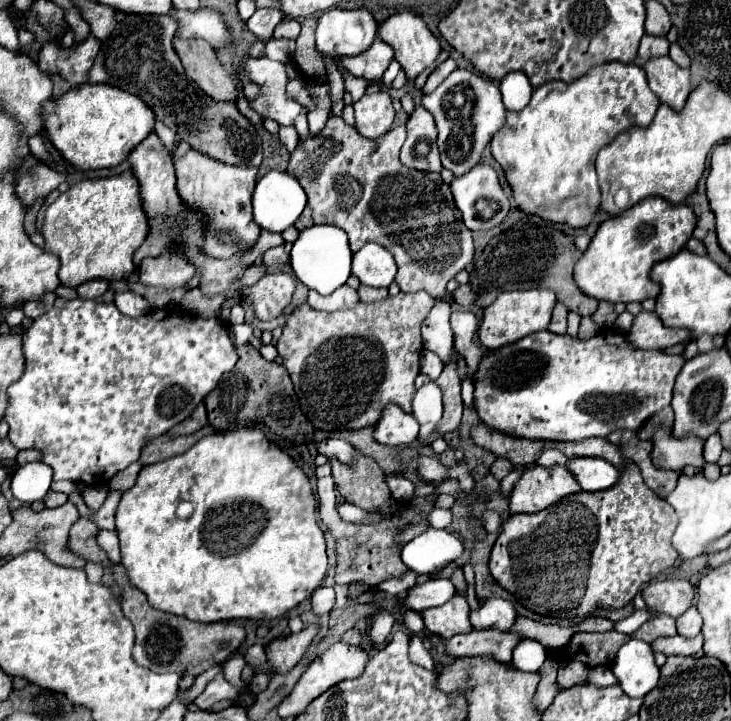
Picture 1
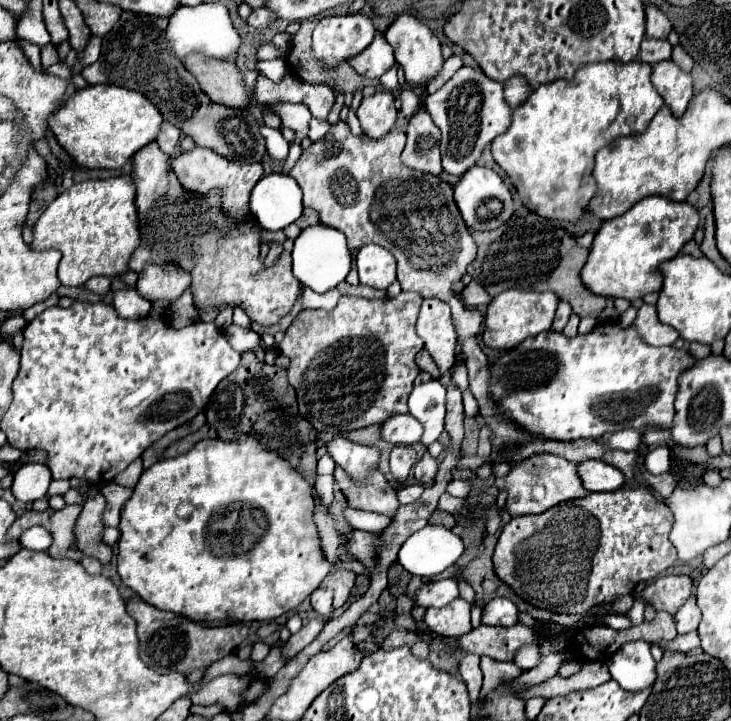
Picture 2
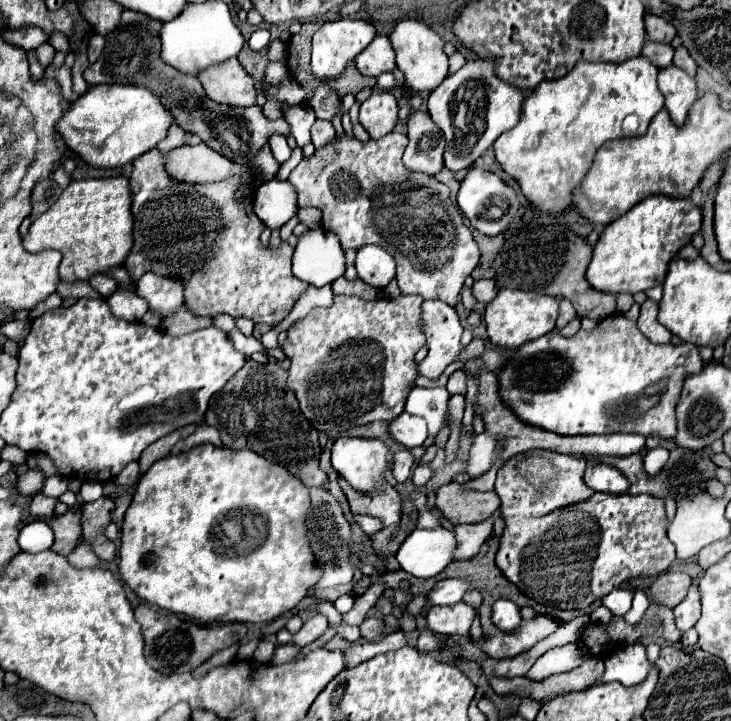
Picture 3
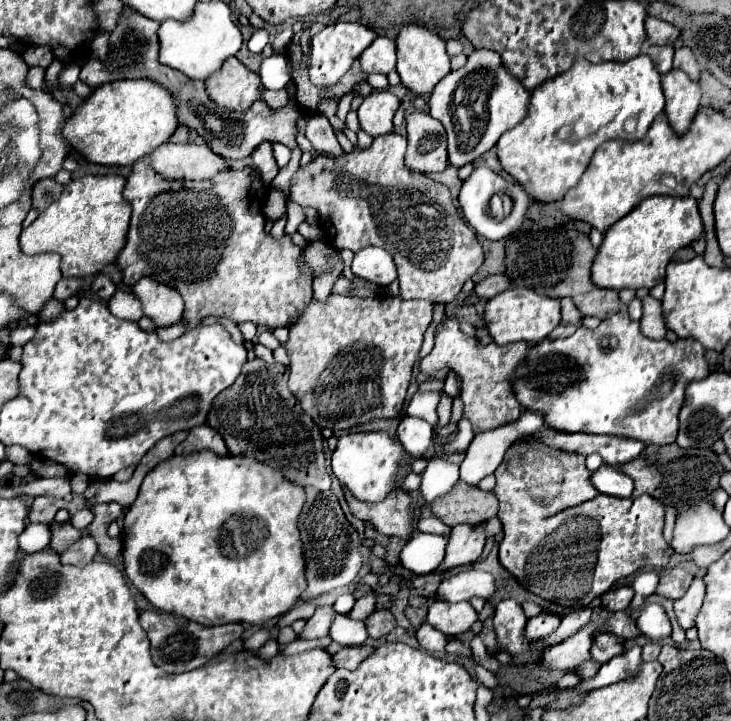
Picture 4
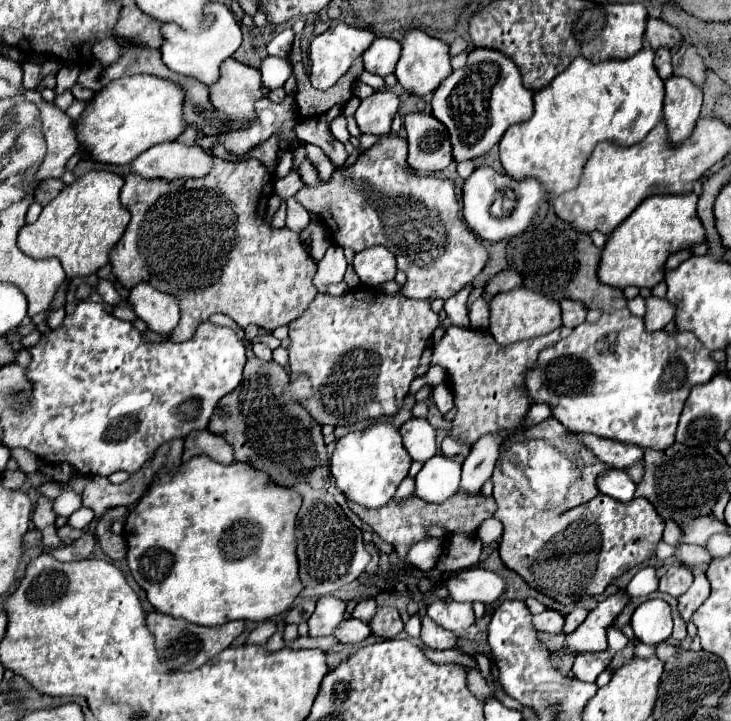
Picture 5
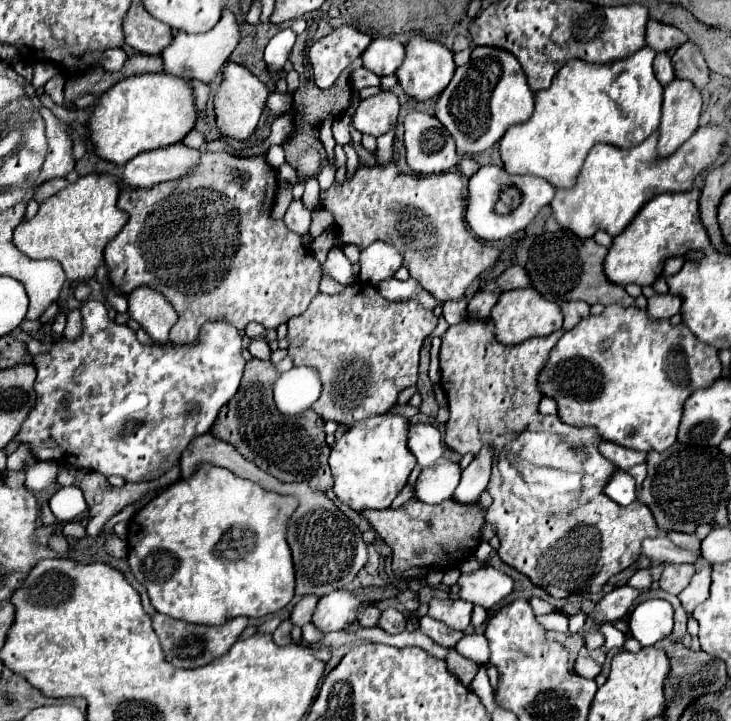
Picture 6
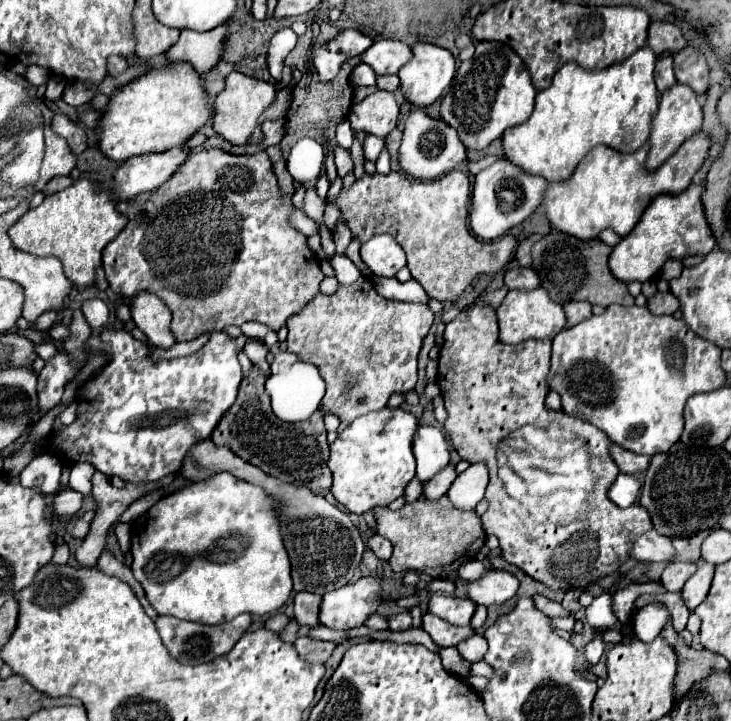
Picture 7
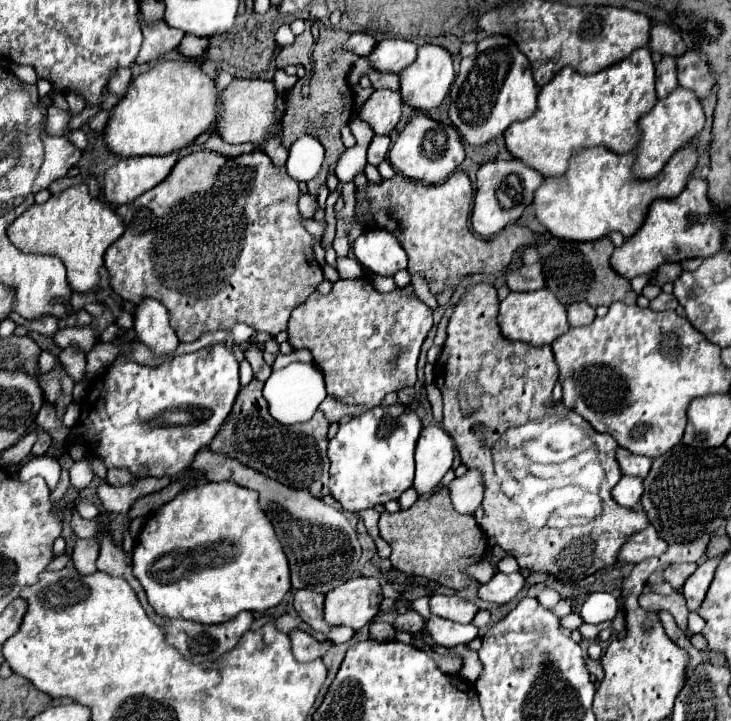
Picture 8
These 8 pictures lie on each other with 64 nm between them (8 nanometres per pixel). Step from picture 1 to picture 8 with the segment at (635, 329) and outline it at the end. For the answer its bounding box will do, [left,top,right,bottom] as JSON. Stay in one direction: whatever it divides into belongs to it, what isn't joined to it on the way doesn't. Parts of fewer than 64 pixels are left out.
[650,294,678,310]

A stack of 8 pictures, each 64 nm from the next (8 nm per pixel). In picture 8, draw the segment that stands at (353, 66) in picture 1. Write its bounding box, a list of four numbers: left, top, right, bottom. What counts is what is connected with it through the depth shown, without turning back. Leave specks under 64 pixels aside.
[368,38,418,74]

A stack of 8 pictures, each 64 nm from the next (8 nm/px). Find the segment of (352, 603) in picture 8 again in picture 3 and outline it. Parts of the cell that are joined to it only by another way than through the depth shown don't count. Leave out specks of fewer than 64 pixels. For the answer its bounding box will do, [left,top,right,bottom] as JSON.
[294,612,328,646]

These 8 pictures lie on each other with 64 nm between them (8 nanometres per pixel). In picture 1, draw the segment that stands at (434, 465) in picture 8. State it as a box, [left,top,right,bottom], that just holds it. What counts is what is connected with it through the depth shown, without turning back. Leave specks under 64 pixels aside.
[374,406,420,446]

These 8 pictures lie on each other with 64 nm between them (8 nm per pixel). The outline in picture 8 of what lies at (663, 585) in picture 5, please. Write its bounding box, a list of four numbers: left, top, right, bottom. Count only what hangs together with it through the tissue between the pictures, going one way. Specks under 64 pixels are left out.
[664,562,698,590]

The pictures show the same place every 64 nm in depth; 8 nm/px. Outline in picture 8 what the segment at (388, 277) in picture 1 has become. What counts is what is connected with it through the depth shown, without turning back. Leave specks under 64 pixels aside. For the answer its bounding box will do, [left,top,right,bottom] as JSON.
[352,230,408,276]

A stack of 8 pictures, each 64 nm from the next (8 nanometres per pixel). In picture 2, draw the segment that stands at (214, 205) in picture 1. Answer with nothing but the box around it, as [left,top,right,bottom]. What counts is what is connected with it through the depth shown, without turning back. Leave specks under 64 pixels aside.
[172,146,264,218]

